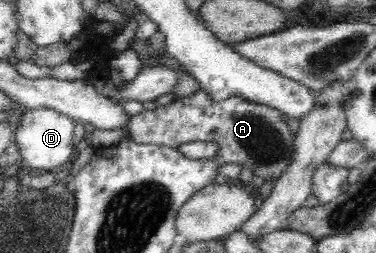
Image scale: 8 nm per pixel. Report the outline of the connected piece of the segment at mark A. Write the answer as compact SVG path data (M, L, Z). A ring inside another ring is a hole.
M200 88L196 90L194 93L185 96L184 98L178 98L173 100L169 104L166 105L156 105L153 110L145 111L137 113L136 115L132 115L128 118L127 125L127 134L131 137L132 141L136 141L137 144L152 144L152 145L165 145L167 148L178 149L180 146L190 143L190 142L202 142L202 141L212 141L217 142L218 153L216 157L221 160L221 164L238 164L243 168L250 168L252 173L256 176L262 178L263 182L272 182L274 187L275 184L279 181L279 178L286 172L286 169L290 166L290 163L293 161L294 156L294 140L296 140L296 134L293 134L288 128L288 121L285 120L283 114L276 110L275 108L263 105L256 104L254 102L250 102L249 100L243 99L242 97L230 96L228 99L224 100L212 100L207 92Z

